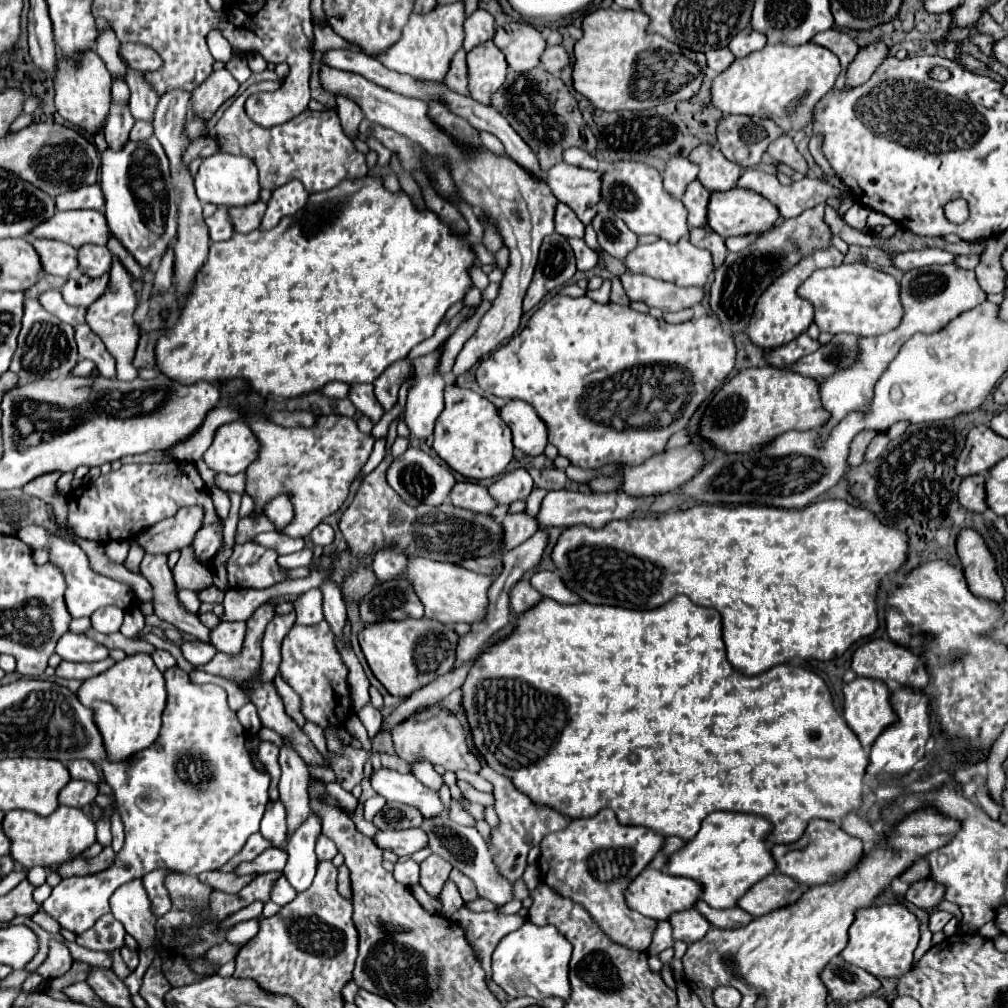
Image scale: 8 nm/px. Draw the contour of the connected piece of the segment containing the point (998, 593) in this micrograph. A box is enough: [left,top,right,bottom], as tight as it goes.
[956,528,1004,604]

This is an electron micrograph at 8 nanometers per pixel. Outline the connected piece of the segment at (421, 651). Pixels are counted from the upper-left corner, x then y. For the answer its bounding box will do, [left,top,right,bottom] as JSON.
[358,618,458,698]

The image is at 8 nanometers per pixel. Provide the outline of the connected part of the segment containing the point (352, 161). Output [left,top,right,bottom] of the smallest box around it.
[214,82,368,194]

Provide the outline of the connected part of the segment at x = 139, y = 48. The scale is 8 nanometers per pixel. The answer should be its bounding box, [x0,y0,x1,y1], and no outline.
[118,42,162,72]

